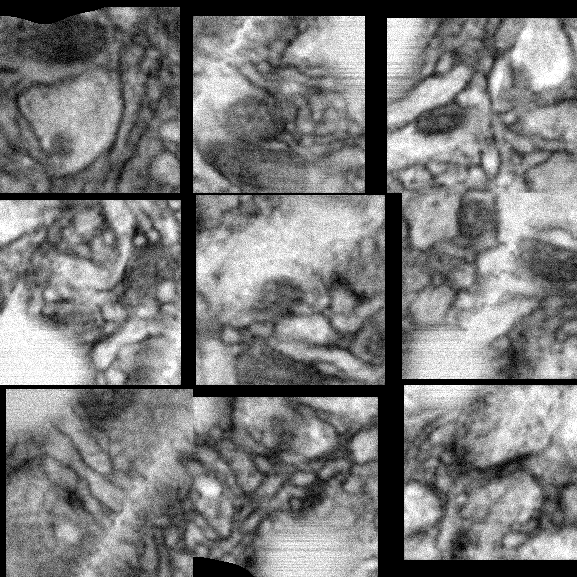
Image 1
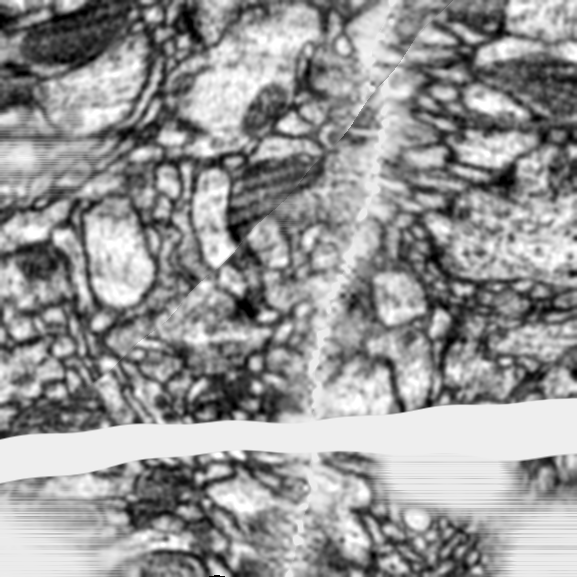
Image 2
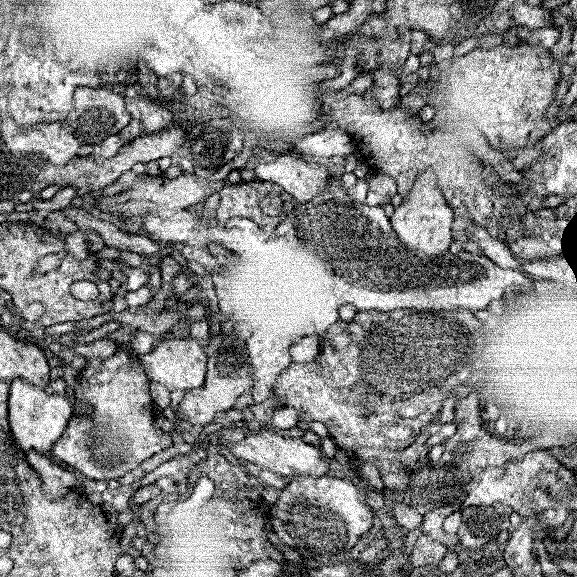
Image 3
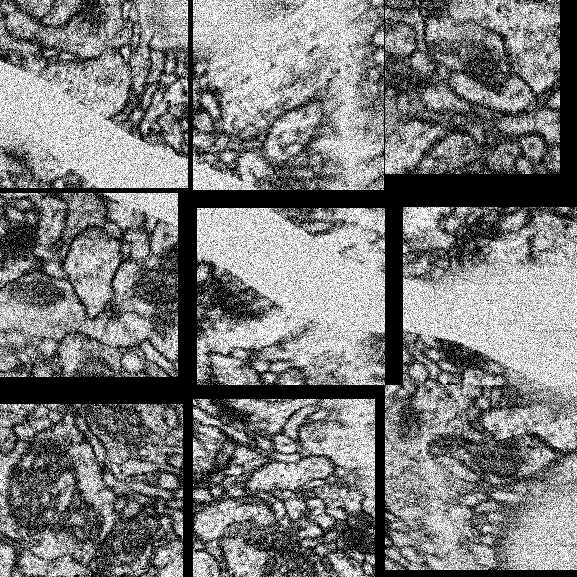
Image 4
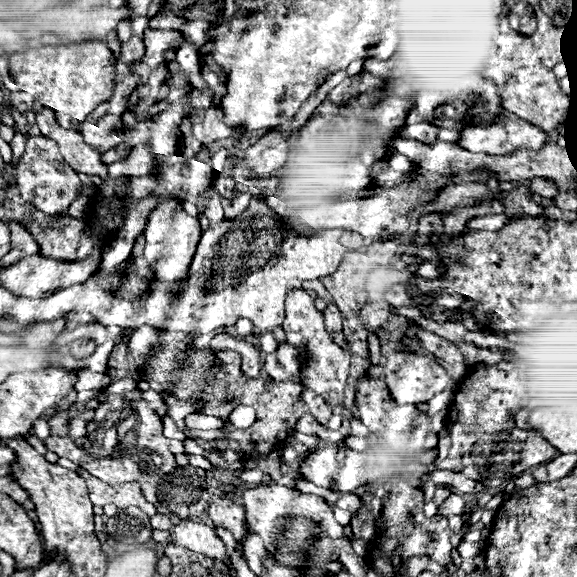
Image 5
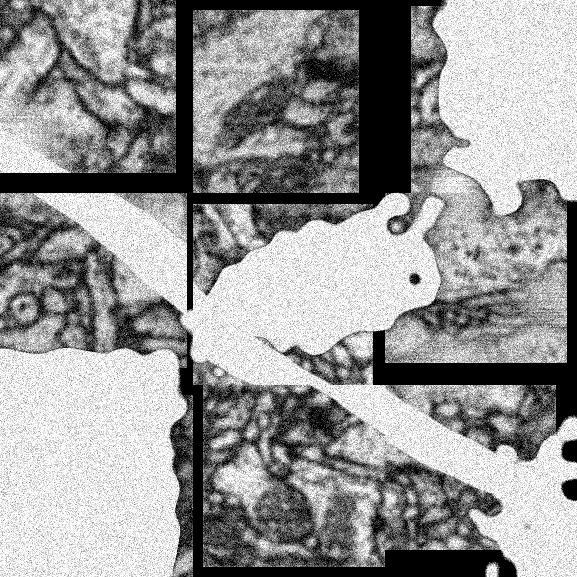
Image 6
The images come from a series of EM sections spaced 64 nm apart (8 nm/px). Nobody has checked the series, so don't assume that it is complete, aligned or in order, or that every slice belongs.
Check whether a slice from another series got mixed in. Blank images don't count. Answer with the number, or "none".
none

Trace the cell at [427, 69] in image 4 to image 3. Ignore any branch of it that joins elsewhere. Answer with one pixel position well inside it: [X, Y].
[106, 149]

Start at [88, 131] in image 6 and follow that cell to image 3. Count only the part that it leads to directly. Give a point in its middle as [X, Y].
[564, 168]

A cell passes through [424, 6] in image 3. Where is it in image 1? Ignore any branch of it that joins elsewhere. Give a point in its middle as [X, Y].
[55, 54]

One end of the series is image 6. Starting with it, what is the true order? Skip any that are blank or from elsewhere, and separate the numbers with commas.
6, 2, 1, 4, 5, 3

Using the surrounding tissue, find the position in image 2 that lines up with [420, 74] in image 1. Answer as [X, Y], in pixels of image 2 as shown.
[21, 205]

